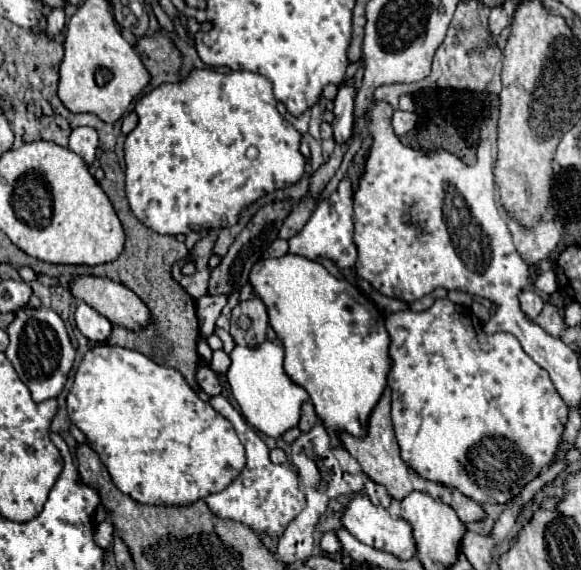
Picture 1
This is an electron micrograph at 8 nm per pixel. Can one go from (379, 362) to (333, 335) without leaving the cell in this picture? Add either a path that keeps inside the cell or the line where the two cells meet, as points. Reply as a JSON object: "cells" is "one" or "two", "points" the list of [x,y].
{"cells":"one","points":[[379,360],[334,349]]}

